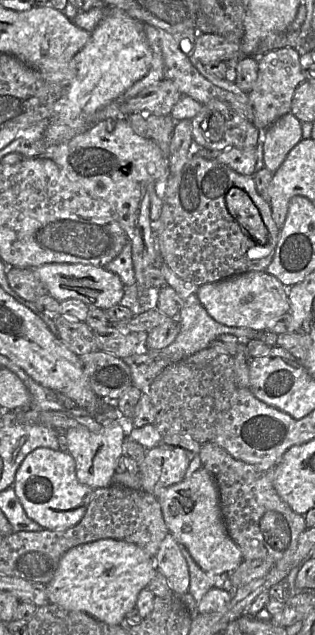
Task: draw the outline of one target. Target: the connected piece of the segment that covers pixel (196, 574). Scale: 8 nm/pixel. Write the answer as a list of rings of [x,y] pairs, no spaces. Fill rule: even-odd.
[[[180,545],[180,550],[184,556],[190,576],[189,593],[193,596],[197,604],[203,596],[212,588],[223,588],[232,592],[230,573],[208,573],[201,569],[193,560],[188,550]]]

